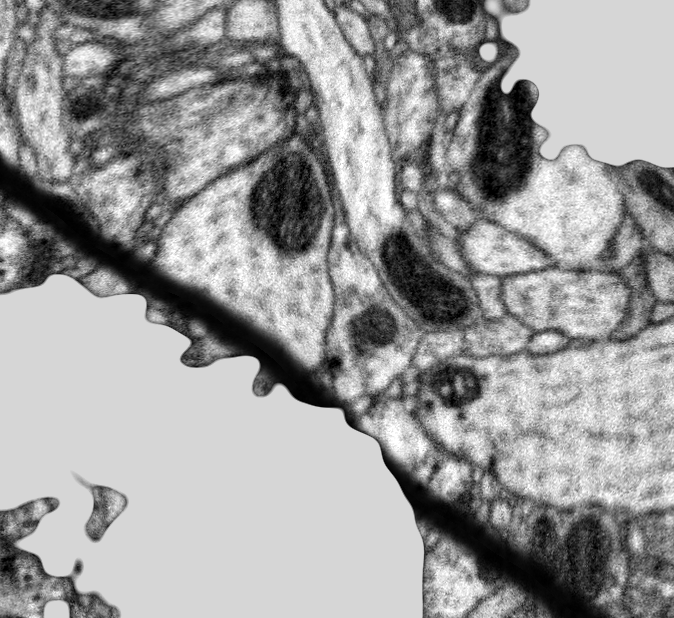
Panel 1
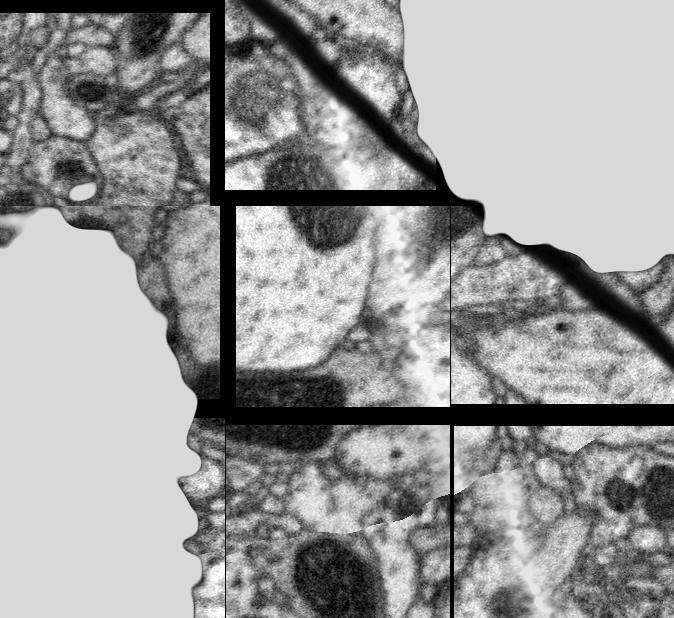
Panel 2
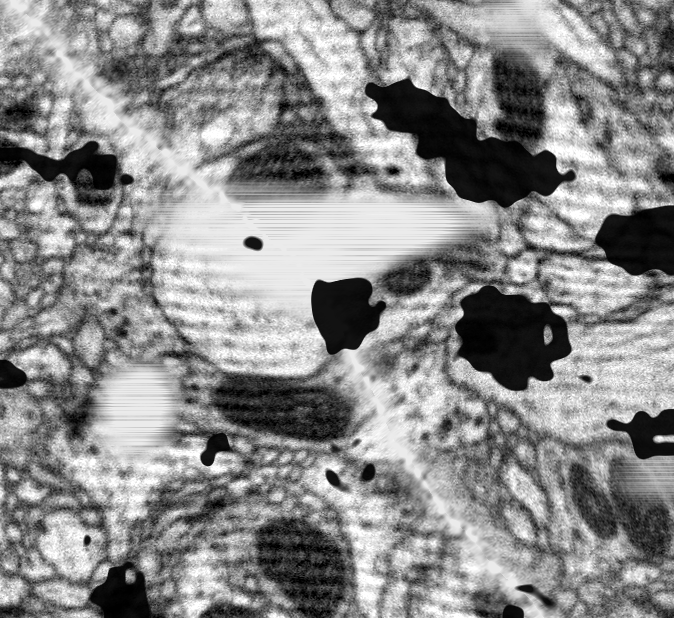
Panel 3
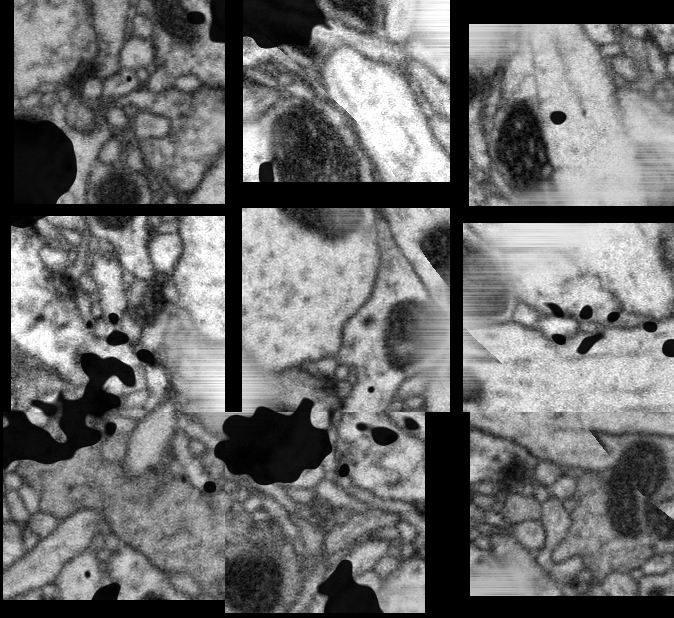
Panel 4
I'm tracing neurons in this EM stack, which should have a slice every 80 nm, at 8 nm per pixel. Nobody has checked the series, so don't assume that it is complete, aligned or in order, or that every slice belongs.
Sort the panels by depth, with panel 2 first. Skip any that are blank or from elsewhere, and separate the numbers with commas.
2, 3, 1, 4

